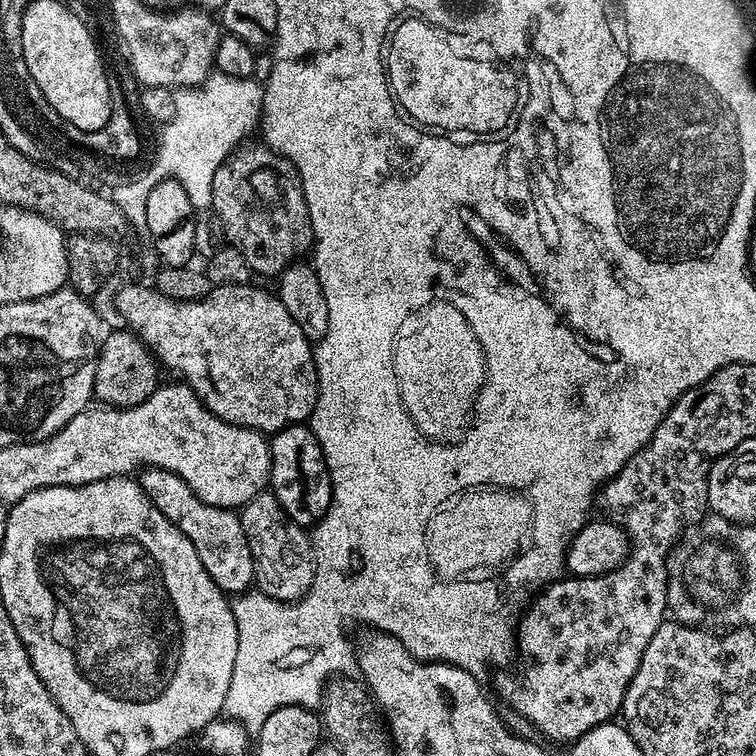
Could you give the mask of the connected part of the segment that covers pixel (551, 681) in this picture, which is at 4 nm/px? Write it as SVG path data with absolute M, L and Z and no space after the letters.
M536 656L535 658L538 658L538 662L529 662L529 660L523 661L522 668L524 669L524 673L518 676L519 690L518 686L506 686L504 683L501 683L498 692L512 703L512 708L518 715L525 716L542 735L549 736L552 740L568 740L567 742L575 742L579 740L581 736L585 736L591 728L597 728L600 724L609 723L609 721L615 717L612 715L614 715L615 712L617 715L617 713L623 709L624 695L628 688L620 688L620 680L596 680L596 676L572 676L572 668L588 668L588 660L584 660L584 656L580 656L580 660L572 660L572 656L564 656L564 660L540 660L540 656Z

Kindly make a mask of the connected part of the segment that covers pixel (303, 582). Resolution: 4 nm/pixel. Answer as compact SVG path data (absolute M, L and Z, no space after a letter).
M271 490L262 491L250 498L250 502L239 509L238 515L254 562L255 587L263 595L275 600L301 600L316 578L316 562L309 533L289 518Z

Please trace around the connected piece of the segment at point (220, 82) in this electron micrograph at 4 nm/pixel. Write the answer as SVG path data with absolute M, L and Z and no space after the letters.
M213 71L196 88L174 92L174 114L161 127L162 138L156 159L148 174L130 182L113 185L110 199L125 214L142 216L155 185L163 180L176 180L186 190L193 209L200 211L212 205L214 174L250 133L263 115L265 87L253 78L234 77Z

